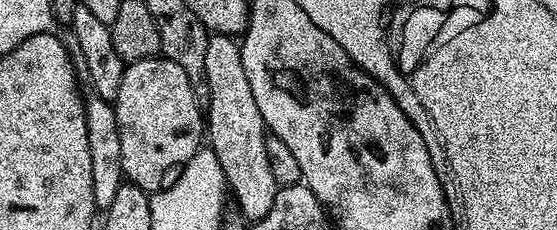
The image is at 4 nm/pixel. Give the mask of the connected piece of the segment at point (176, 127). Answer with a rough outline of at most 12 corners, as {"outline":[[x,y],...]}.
{"outline":[[130,62],[113,102],[119,165],[158,193],[204,144],[189,75]]}

